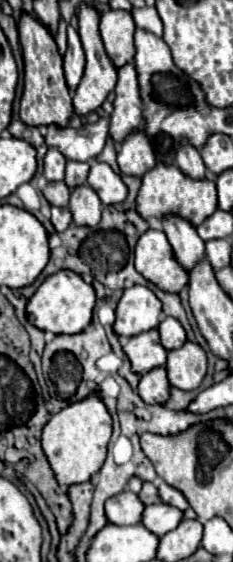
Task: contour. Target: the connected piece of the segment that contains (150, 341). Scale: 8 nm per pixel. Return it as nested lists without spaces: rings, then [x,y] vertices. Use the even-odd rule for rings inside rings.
[[[146,330],[138,336],[130,336],[130,338],[122,338],[122,348],[126,352],[126,356],[132,362],[132,370],[136,374],[144,374],[152,368],[164,366],[166,358],[168,358],[168,350],[162,346],[160,342],[160,332],[154,330]]]

